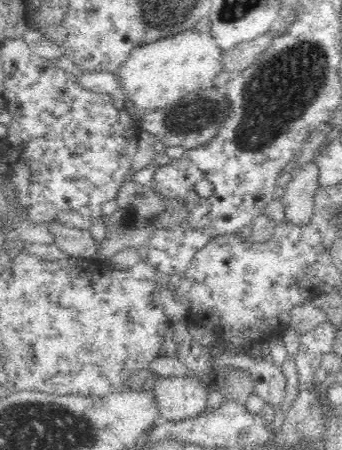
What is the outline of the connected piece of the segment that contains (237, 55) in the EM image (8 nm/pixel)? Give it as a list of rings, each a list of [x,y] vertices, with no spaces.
[[[263,34],[257,40],[238,44],[233,50],[227,50],[225,56],[223,56],[223,60],[221,60],[223,62],[223,70],[235,72],[233,75],[239,74],[243,68],[251,66],[271,46],[271,38],[273,36]]]

